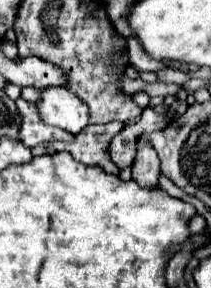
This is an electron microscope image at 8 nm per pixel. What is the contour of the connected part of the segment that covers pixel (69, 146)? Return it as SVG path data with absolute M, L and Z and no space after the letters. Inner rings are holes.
M107 123L107 125L87 125L79 135L75 135L73 143L49 143L47 153L55 151L67 151L71 153L77 161L87 163L87 165L97 165L105 173L119 175L119 167L109 157L107 143L113 141L113 137L119 133L119 123Z

